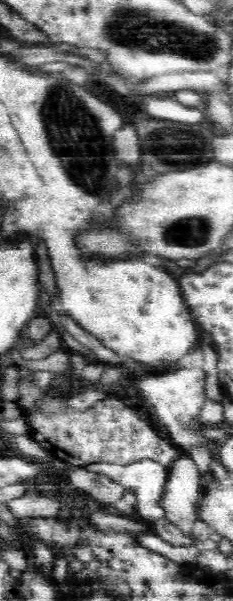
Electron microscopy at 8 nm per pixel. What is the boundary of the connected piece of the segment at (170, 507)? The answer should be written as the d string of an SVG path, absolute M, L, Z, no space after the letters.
M180 450L169 467L168 478L159 503L165 510L164 518L185 538L193 541L193 523L197 521L195 507L200 495L200 467L186 451Z

